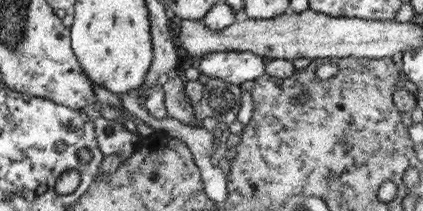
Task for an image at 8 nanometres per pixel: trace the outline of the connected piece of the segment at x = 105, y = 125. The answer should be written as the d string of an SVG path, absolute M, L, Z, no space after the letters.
M102 116L93 119L93 123L97 146L104 157L116 154L116 156L126 159L134 152L134 144L140 139L135 133L126 131L126 129L119 125L115 120L106 120Z

